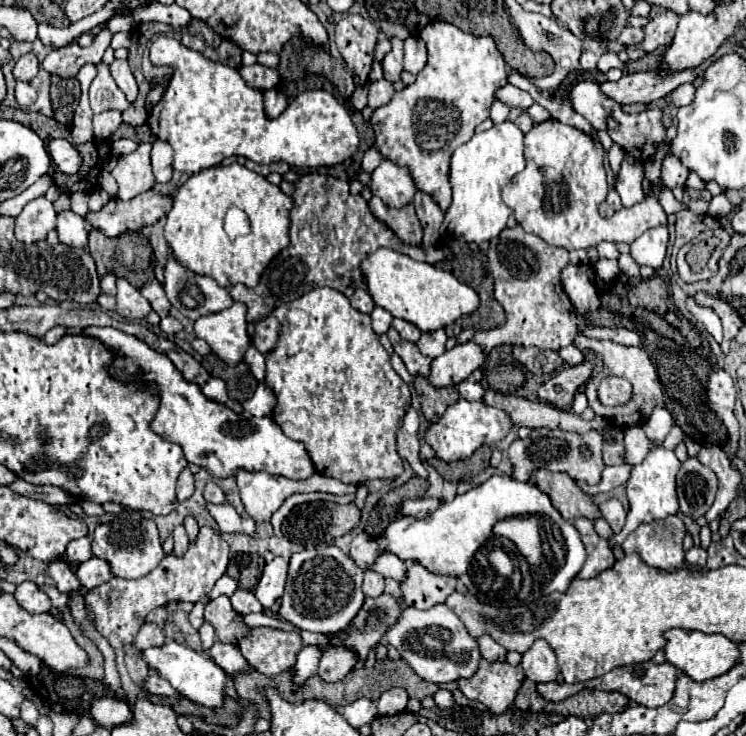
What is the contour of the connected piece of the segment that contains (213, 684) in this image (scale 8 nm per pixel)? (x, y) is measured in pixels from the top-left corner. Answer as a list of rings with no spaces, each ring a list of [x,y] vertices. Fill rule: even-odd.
[[[169,641],[169,645],[163,647],[151,647],[141,653],[143,661],[157,671],[163,679],[167,679],[183,697],[191,699],[193,703],[205,705],[205,707],[223,707],[225,703],[225,685],[227,685],[227,673],[209,657],[197,653],[195,649],[181,645],[177,641]]]

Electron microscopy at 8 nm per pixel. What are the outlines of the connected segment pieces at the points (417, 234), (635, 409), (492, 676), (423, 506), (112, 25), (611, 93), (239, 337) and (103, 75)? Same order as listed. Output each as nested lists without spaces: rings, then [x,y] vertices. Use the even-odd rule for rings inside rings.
[[[373,195],[371,201],[369,201],[369,209],[373,211],[373,215],[377,219],[381,219],[383,223],[387,223],[401,241],[405,241],[409,245],[419,245],[421,243],[421,239],[423,239],[423,227],[419,223],[419,219],[417,219],[415,209],[413,209],[411,203],[405,205],[405,207],[401,207],[401,209],[391,209],[379,197]]]
[[[581,333],[575,337],[575,345],[579,349],[593,351],[603,361],[603,371],[599,375],[595,375],[593,379],[589,379],[587,385],[585,385],[585,395],[589,399],[589,407],[597,415],[605,415],[609,421],[613,421],[619,427],[623,427],[623,425],[643,425],[649,419],[649,415],[651,415],[651,411],[655,407],[665,407],[665,403],[663,403],[663,387],[659,383],[657,371],[655,371],[653,363],[649,361],[647,353],[641,347],[623,347],[623,345],[617,345],[617,343],[611,343],[611,341],[595,341],[595,339],[587,339]],[[607,375],[623,377],[623,379],[627,379],[633,385],[633,397],[631,397],[631,401],[627,405],[621,405],[621,407],[605,407],[605,405],[599,403],[597,389],[599,389],[599,383],[603,381],[603,377],[607,377]]]
[[[483,659],[471,679],[459,679],[457,683],[465,697],[477,699],[491,713],[501,715],[511,707],[523,679],[525,673],[521,665],[513,667],[509,663],[489,663]]]
[[[423,497],[423,499],[415,499],[415,501],[407,499],[403,503],[403,515],[411,515],[415,519],[421,519],[421,517],[431,515],[437,507],[439,507],[439,501],[431,499],[431,497]]]
[[[115,15],[109,23],[107,23],[107,29],[111,33],[117,33],[117,31],[131,31],[133,29],[133,17],[131,15]]]
[[[651,71],[627,73],[615,83],[611,81],[601,83],[601,91],[619,105],[651,103],[669,95],[681,83],[689,83],[693,79],[695,79],[693,71],[681,71],[679,75],[671,75],[671,79],[655,79]]]
[[[235,303],[233,307],[215,315],[199,317],[195,321],[195,337],[205,339],[213,353],[219,355],[225,363],[237,365],[243,361],[245,351],[251,345],[245,315],[247,307],[243,303]]]
[[[99,63],[97,69],[99,69],[99,73],[89,87],[89,103],[91,103],[93,113],[101,113],[107,109],[125,111],[131,103],[125,99],[123,91],[117,87],[115,79],[111,77],[109,67],[105,63]]]

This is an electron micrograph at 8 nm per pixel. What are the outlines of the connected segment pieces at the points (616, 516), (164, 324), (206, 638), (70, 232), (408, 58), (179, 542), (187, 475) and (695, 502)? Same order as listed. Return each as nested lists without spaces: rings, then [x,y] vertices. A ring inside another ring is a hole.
[[[609,499],[605,503],[599,505],[601,513],[603,513],[603,519],[611,525],[611,529],[615,533],[619,533],[625,525],[625,511],[623,511],[623,505],[617,501],[617,499]]]
[[[171,315],[165,317],[165,319],[161,319],[159,327],[161,327],[161,331],[167,333],[167,335],[175,335],[175,333],[179,333],[179,331],[183,329],[183,325],[181,325],[175,317],[171,317]]]
[[[203,623],[203,627],[199,627],[199,637],[201,637],[201,643],[203,643],[203,651],[209,651],[211,645],[215,643],[213,627],[209,623]]]
[[[71,209],[57,213],[57,233],[61,243],[71,247],[87,247],[87,223]]]
[[[419,37],[405,39],[405,71],[419,73],[427,63],[427,49]]]
[[[183,525],[175,527],[173,539],[175,539],[175,555],[183,555],[183,551],[187,549],[187,543],[189,543],[189,537],[187,537],[187,531]]]
[[[185,467],[177,479],[176,495],[178,501],[183,501],[191,497],[194,493],[194,474]]]
[[[689,457],[685,463],[681,463],[681,469],[677,473],[677,495],[681,513],[691,519],[699,519],[713,505],[715,493],[717,475],[709,467],[701,465],[697,457]]]

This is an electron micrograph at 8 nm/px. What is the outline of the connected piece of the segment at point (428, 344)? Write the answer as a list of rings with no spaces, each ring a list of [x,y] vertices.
[[[443,329],[433,331],[433,333],[423,333],[421,339],[417,341],[417,347],[423,355],[427,357],[439,357],[441,353],[445,353],[445,343],[447,343],[447,335]]]

